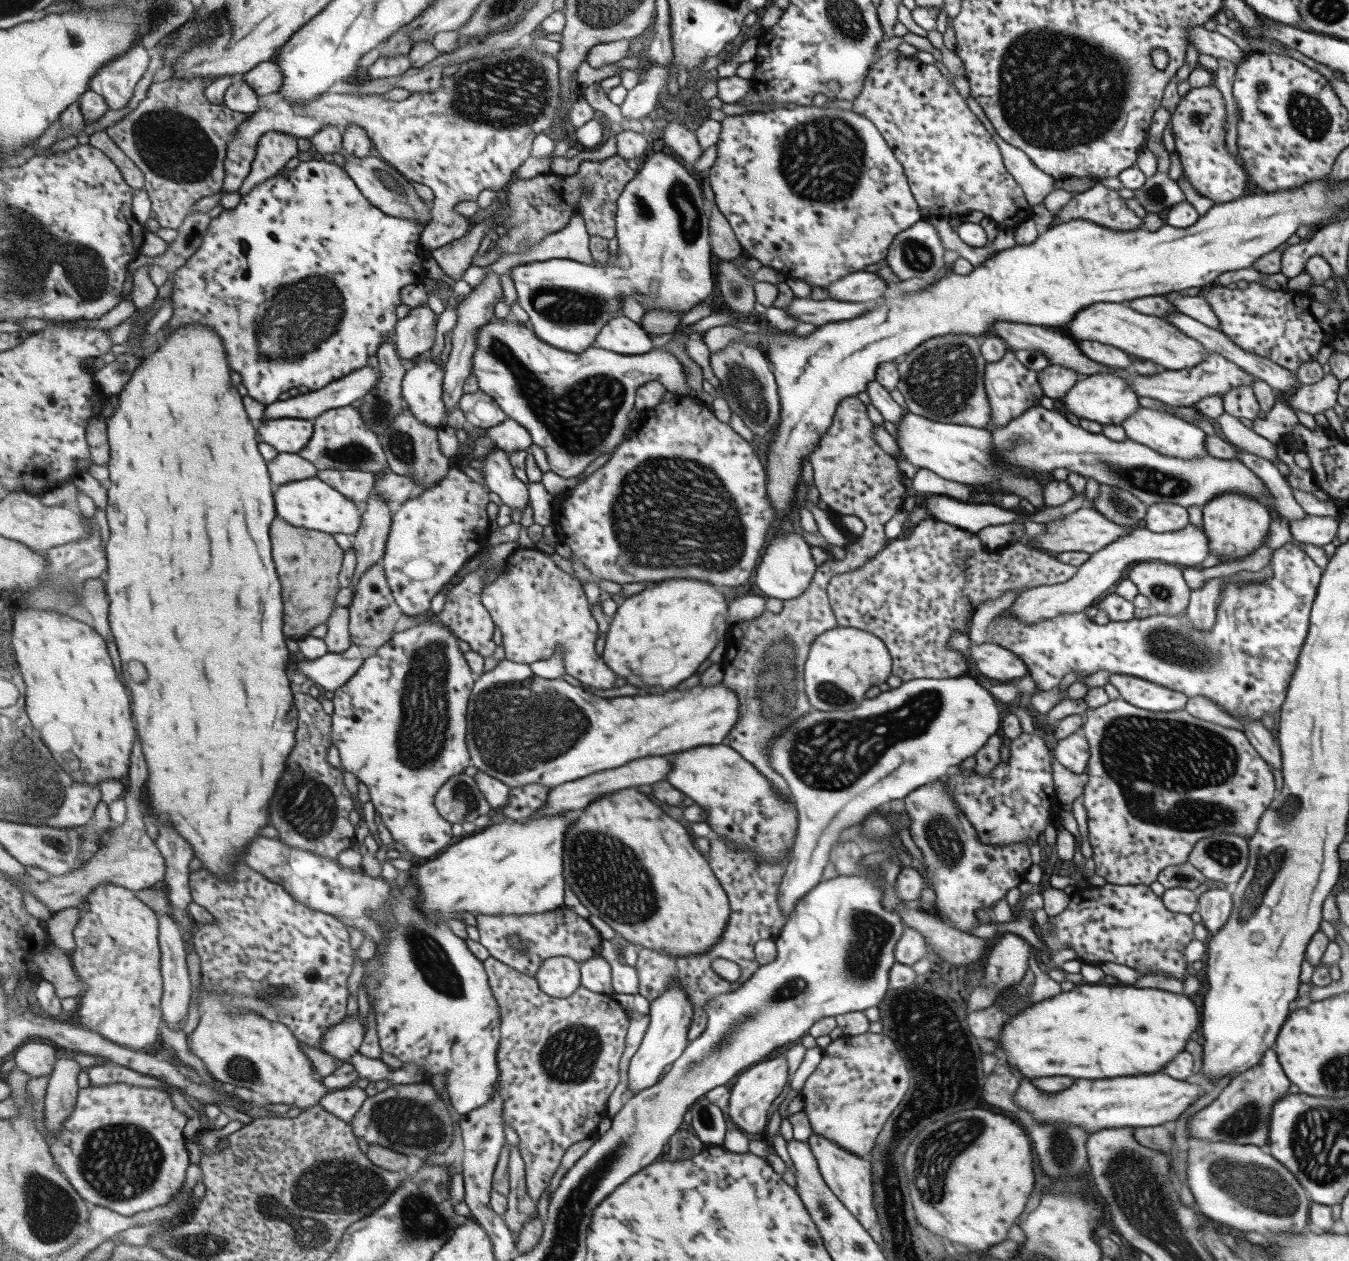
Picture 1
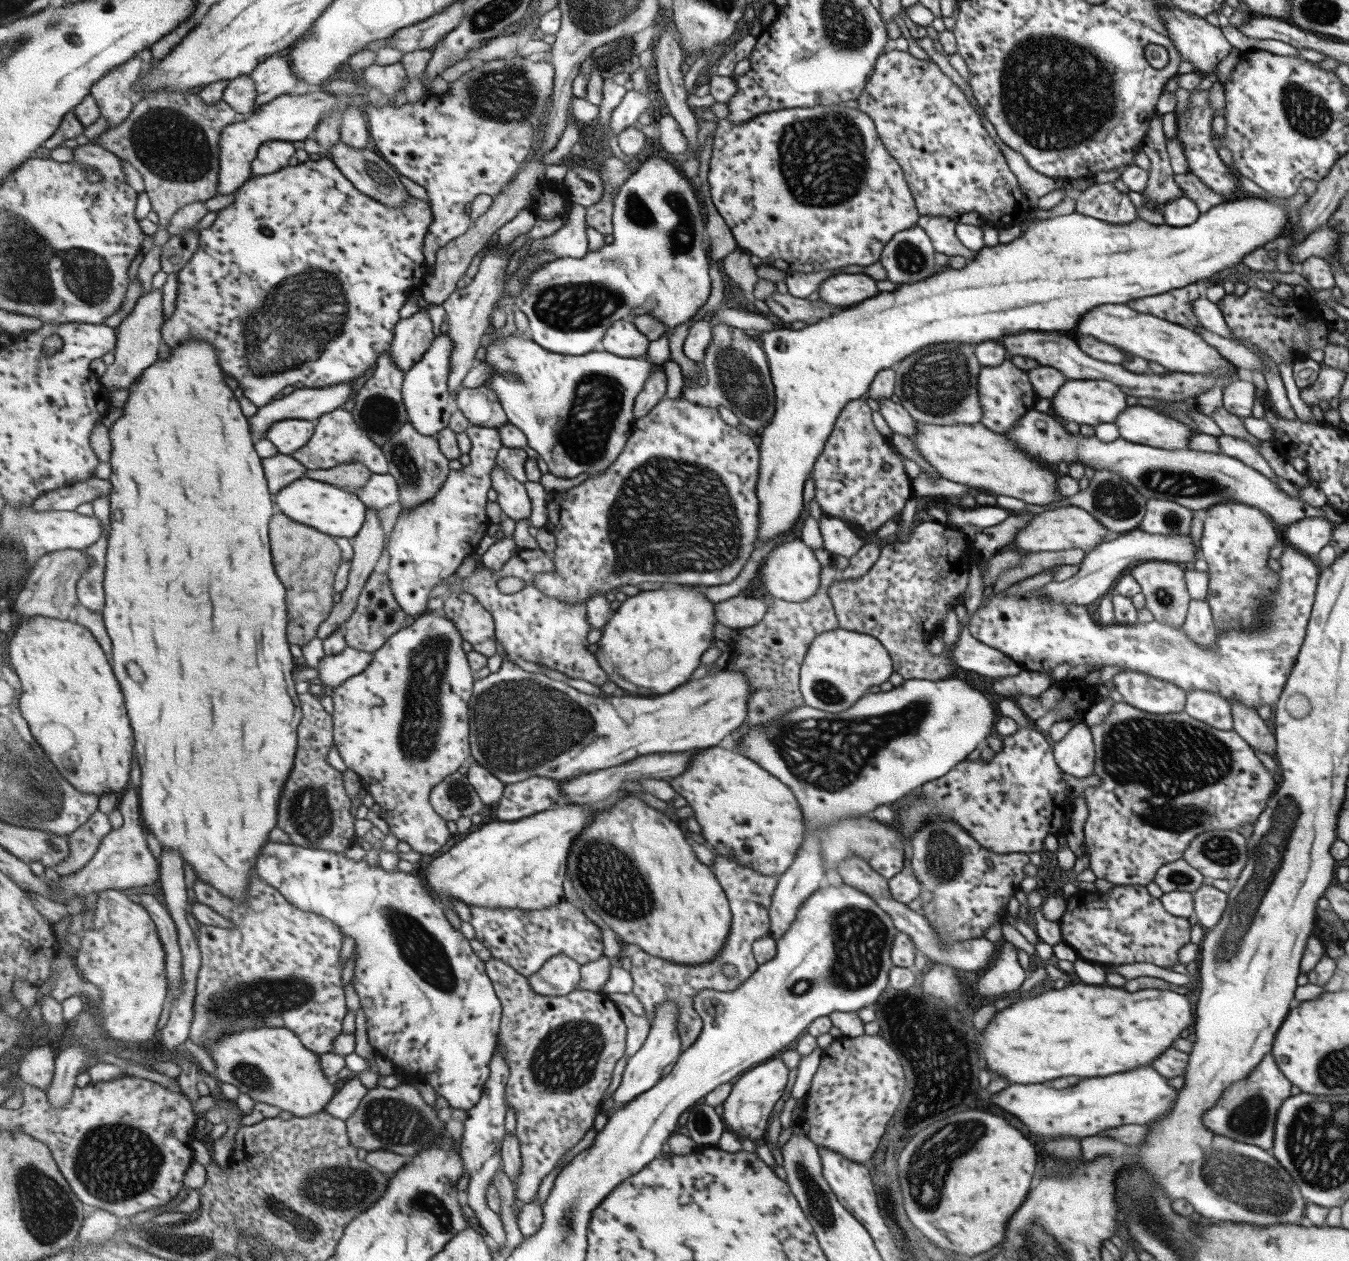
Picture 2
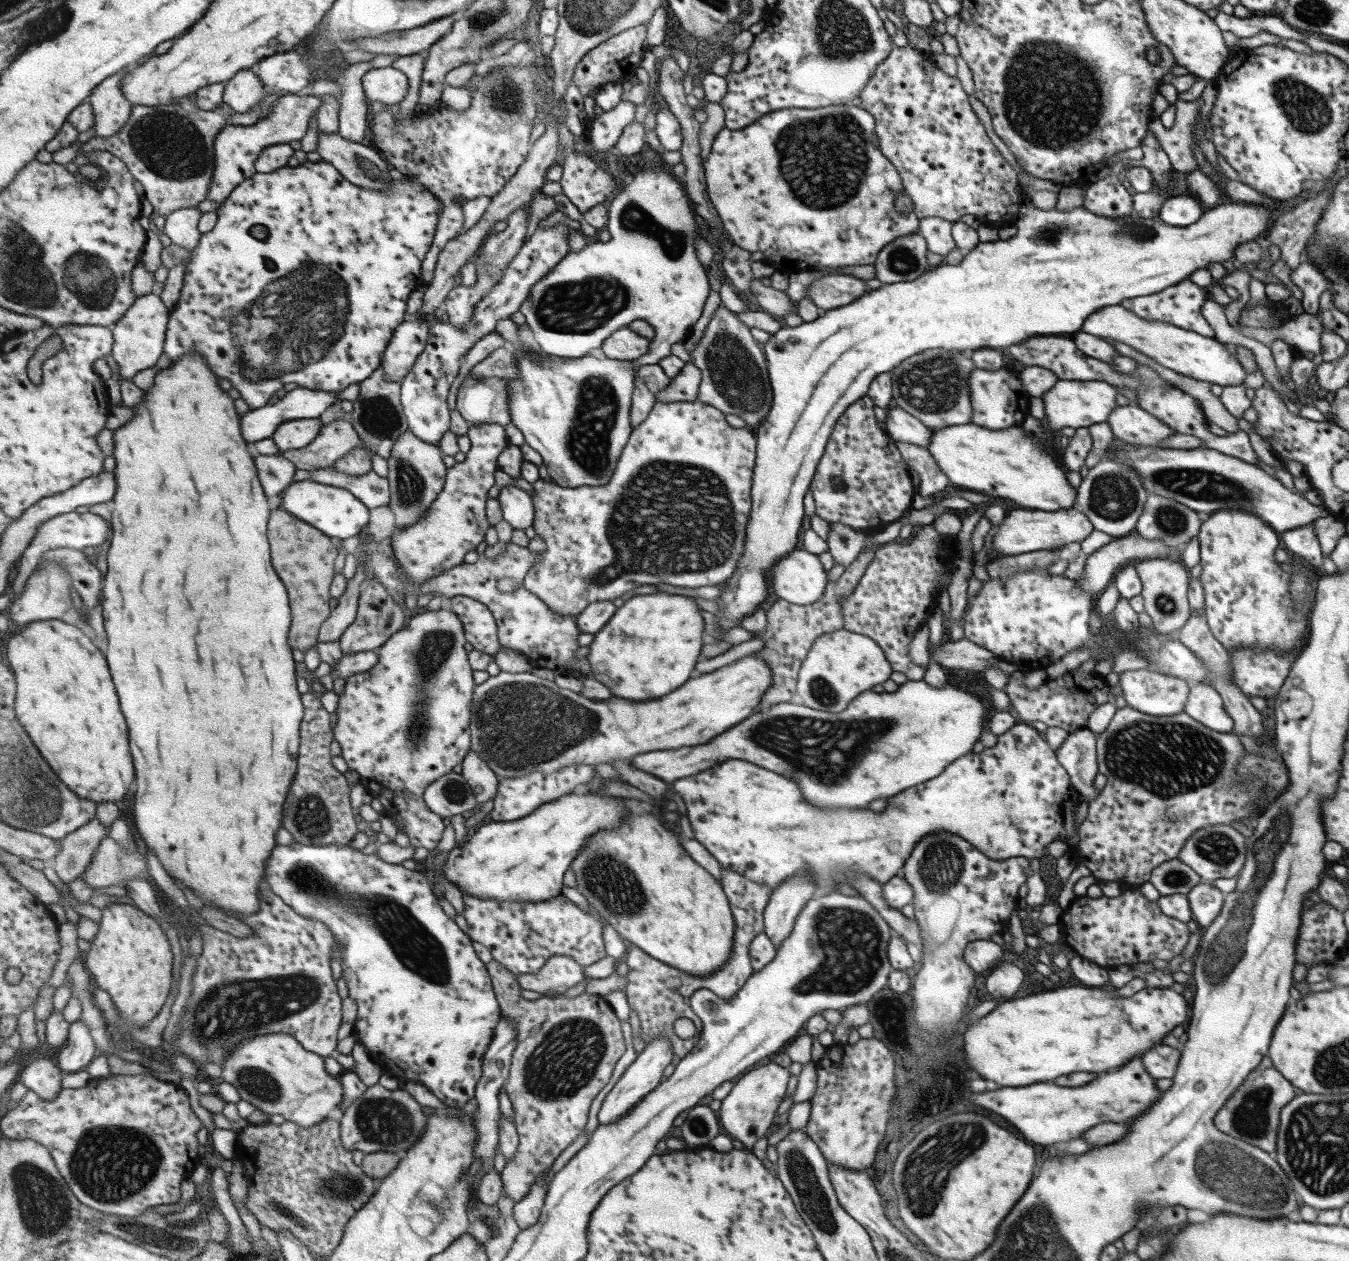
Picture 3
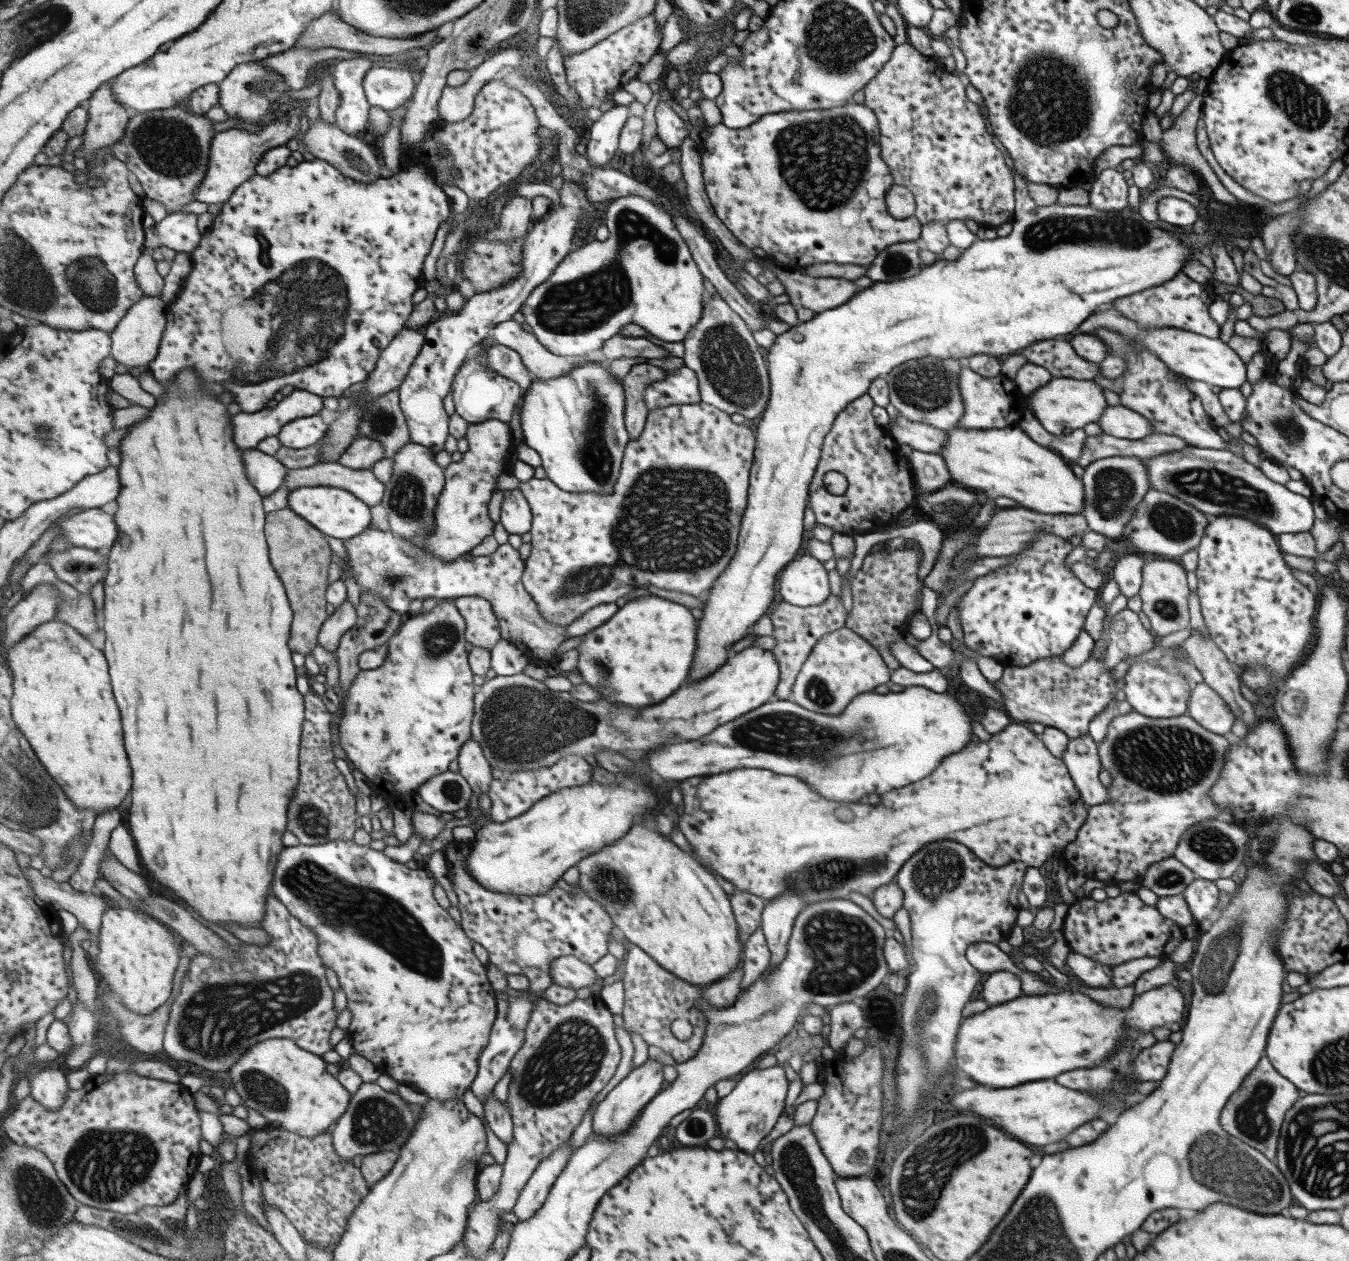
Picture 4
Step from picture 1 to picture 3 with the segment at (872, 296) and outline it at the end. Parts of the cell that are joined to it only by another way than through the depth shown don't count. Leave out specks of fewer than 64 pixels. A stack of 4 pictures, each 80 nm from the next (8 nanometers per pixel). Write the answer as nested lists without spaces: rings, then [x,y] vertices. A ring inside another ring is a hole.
[[[843,273],[821,276],[807,287],[806,296],[824,312],[845,306],[869,291],[865,281]]]

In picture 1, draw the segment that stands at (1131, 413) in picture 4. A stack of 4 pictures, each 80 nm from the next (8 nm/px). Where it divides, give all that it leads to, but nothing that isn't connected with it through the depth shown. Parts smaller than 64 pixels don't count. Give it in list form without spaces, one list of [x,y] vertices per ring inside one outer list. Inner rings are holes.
[[[1139,407],[1129,418],[1123,420],[1120,426],[1123,428],[1127,439],[1151,447],[1151,450],[1157,450],[1159,454],[1184,458],[1185,460],[1195,460],[1207,455],[1205,433],[1199,427],[1169,413]]]

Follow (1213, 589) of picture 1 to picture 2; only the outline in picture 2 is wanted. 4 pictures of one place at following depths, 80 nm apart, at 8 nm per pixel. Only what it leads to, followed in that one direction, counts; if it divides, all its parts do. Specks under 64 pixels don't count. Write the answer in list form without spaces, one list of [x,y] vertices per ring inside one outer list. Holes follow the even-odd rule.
[[[1207,599],[1190,600],[1181,630],[1186,637],[1203,650],[1215,648],[1216,628]]]

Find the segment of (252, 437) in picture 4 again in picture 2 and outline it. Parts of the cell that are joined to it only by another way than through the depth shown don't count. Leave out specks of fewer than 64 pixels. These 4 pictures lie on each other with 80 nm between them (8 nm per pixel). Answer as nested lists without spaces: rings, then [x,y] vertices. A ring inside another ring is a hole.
[[[349,381],[333,386],[321,388],[307,388],[295,390],[291,394],[272,402],[270,405],[258,407],[255,416],[251,417],[251,428],[256,432],[257,438],[264,438],[269,428],[275,426],[279,421],[289,419],[303,419],[313,421],[323,414],[337,410],[339,406],[347,404],[353,395],[355,382]]]

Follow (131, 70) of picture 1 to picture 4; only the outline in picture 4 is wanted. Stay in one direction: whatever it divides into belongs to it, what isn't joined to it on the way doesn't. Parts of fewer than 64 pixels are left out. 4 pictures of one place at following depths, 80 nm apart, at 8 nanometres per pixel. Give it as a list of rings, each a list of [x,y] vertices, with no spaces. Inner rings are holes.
[[[112,82],[100,86],[90,99],[89,121],[81,146],[87,159],[99,148],[121,141],[132,120],[132,113],[115,100],[112,86]]]

